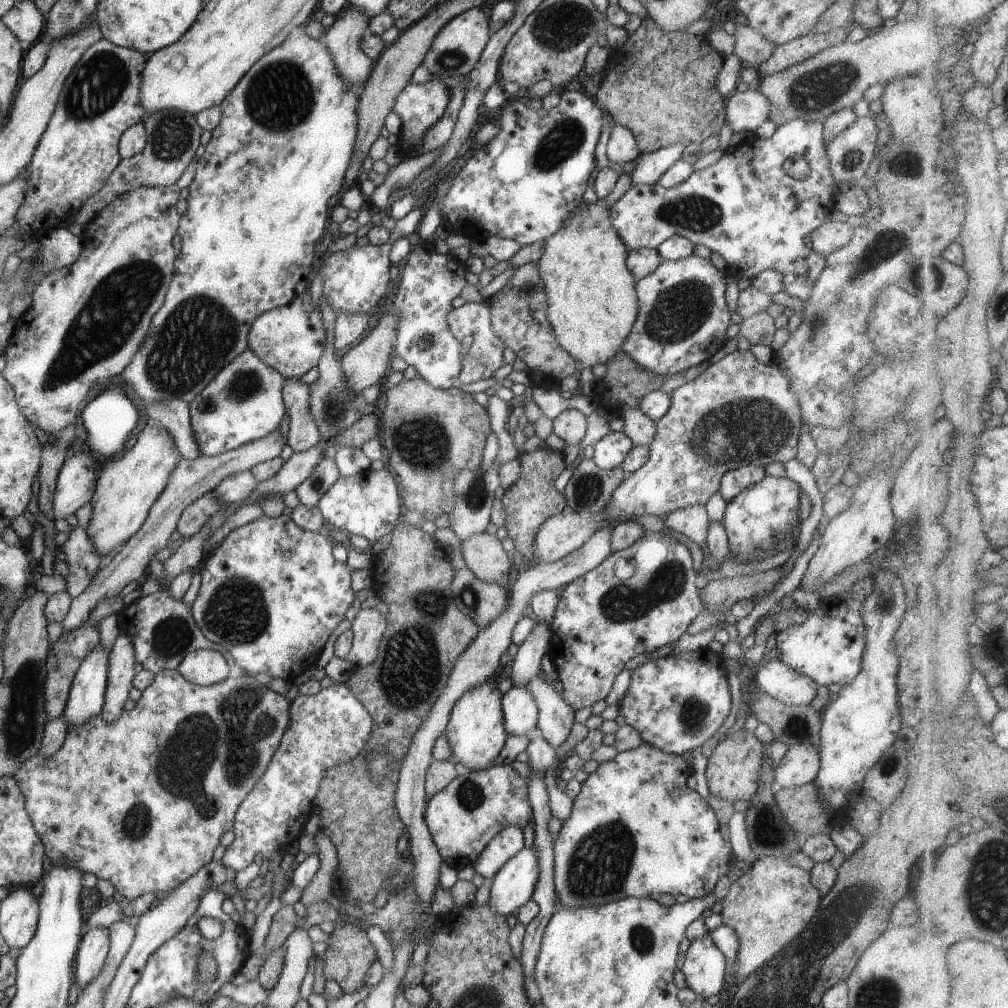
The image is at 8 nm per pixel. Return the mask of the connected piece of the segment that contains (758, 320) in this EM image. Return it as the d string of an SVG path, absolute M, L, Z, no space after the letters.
M765 312L754 314L749 318L742 319L739 323L739 331L735 336L726 341L725 351L732 351L736 348L739 338L745 338L750 346L753 344L765 344L770 346L775 332L773 318L767 316Z

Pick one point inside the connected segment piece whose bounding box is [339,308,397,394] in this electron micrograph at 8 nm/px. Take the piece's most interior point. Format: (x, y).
(367, 362)

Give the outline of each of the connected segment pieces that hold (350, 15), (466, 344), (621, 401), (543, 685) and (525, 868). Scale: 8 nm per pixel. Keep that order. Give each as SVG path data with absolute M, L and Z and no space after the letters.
M346 4L334 18L335 20L333 20L331 26L323 34L322 41L337 68L337 76L343 82L349 82L349 86L357 88L358 92L360 92L365 80L369 78L374 64L374 60L363 54L359 48L359 42L365 34L369 18L363 12L359 12L353 6L349 6L349 4Z
M467 301L463 305L451 309L451 312L445 316L445 322L447 322L451 334L461 344L461 370L458 374L458 381L461 384L471 384L471 382L491 377L491 374L501 366L501 353L505 346L493 332L488 303Z
M621 351L615 354L613 360L609 358L609 362L607 362L605 366L607 368L605 374L593 384L593 392L595 392L595 394L591 394L591 400L593 400L597 406L605 408L612 417L621 417L621 414L625 410L638 408L641 398L643 398L647 392L659 389L660 385L670 378L670 376L653 375L651 372L639 368L625 352Z
M543 676L529 678L523 686L531 692L537 704L536 733L554 748L561 746L574 723L574 711Z
M533 847L521 848L513 858L510 858L493 875L487 904L493 914L499 914L508 918L509 913L515 908L519 908L524 902L531 899L533 889L535 888L539 867L537 864L537 852Z

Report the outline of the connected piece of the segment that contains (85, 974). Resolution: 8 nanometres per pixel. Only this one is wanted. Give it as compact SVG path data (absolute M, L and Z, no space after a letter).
M89 928L82 934L75 953L75 982L83 990L101 970L109 950L109 930L107 928Z

